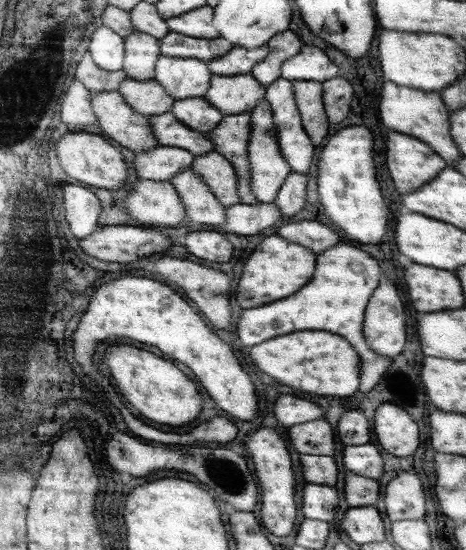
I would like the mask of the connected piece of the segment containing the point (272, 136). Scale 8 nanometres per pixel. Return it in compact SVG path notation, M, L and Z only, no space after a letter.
M263 99L251 112L251 134L247 155L249 159L249 173L251 174L251 191L255 194L258 203L272 203L276 198L276 193L282 186L286 177L291 173L291 166L287 160L280 156L279 146L277 145L277 130L273 121L271 104Z

